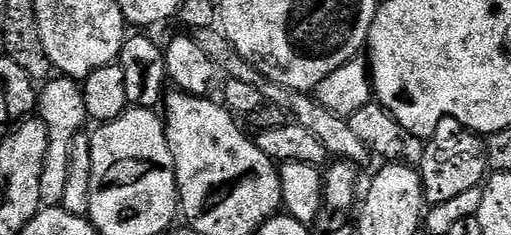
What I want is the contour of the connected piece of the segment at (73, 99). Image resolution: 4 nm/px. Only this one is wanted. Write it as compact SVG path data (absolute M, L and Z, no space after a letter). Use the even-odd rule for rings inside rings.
M73 78L51 79L41 89L37 115L46 124L48 130L48 154L44 162L44 174L40 174L40 198L43 205L48 208L56 208L61 205L64 198L64 190L68 187L68 166L70 165L70 144L83 131L88 124L86 107L79 81ZM51 83L51 84L50 84ZM50 84L50 85L49 85Z

